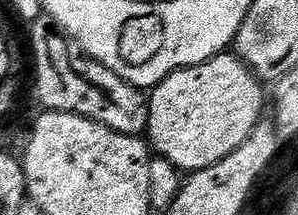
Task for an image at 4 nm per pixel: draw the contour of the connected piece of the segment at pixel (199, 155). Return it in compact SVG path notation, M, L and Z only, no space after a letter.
M234 53L174 71L149 92L149 146L182 173L216 165L245 142L263 118L262 88L259 78Z

